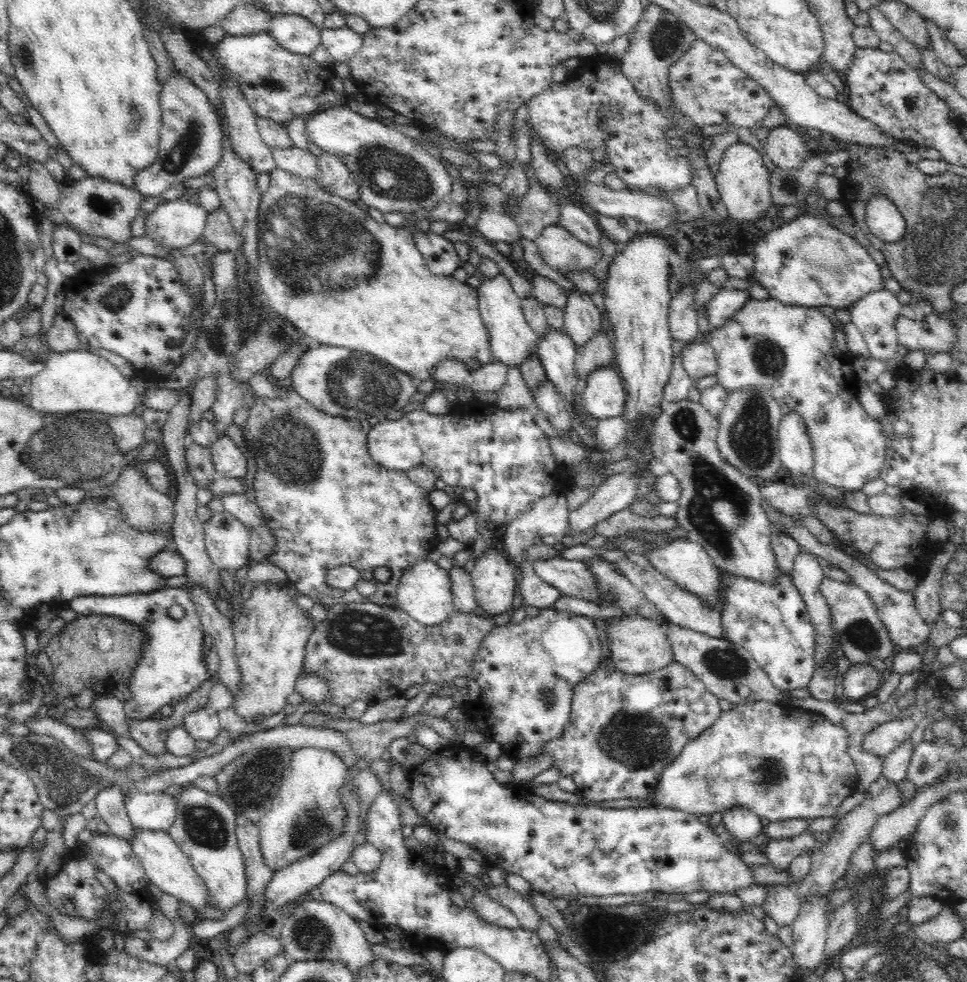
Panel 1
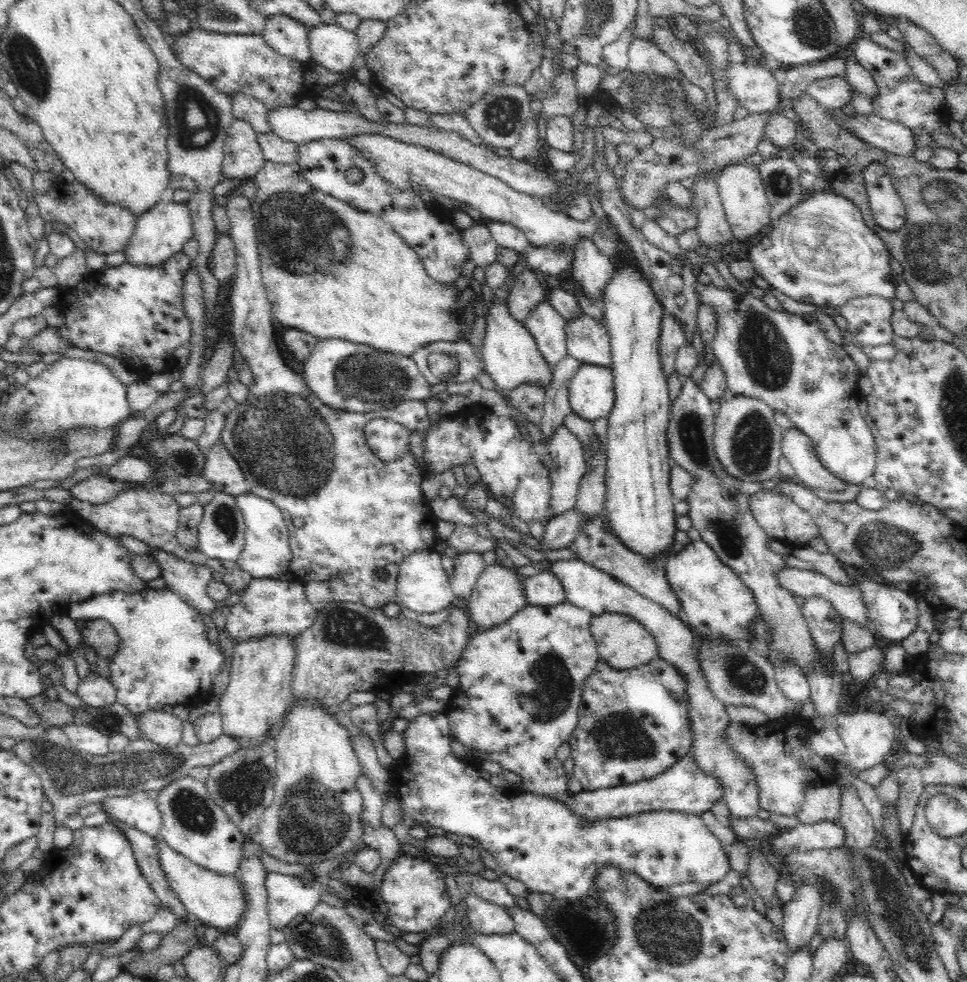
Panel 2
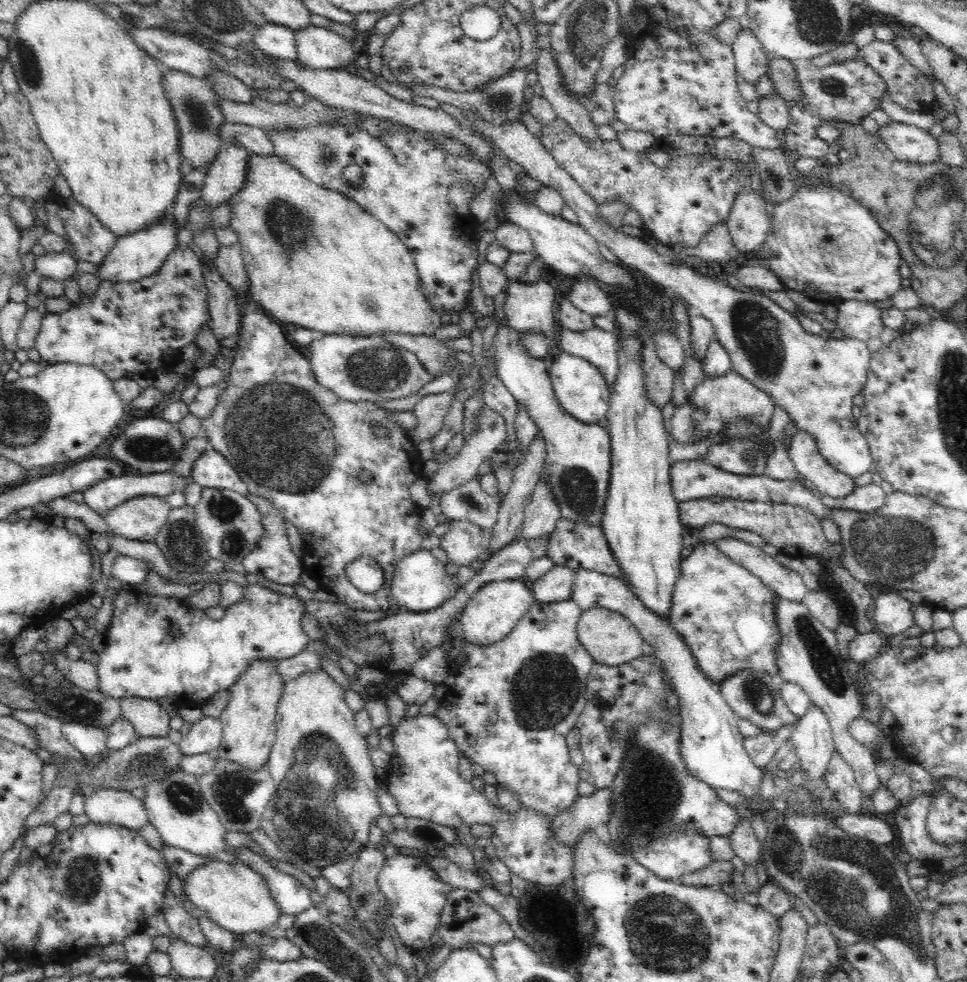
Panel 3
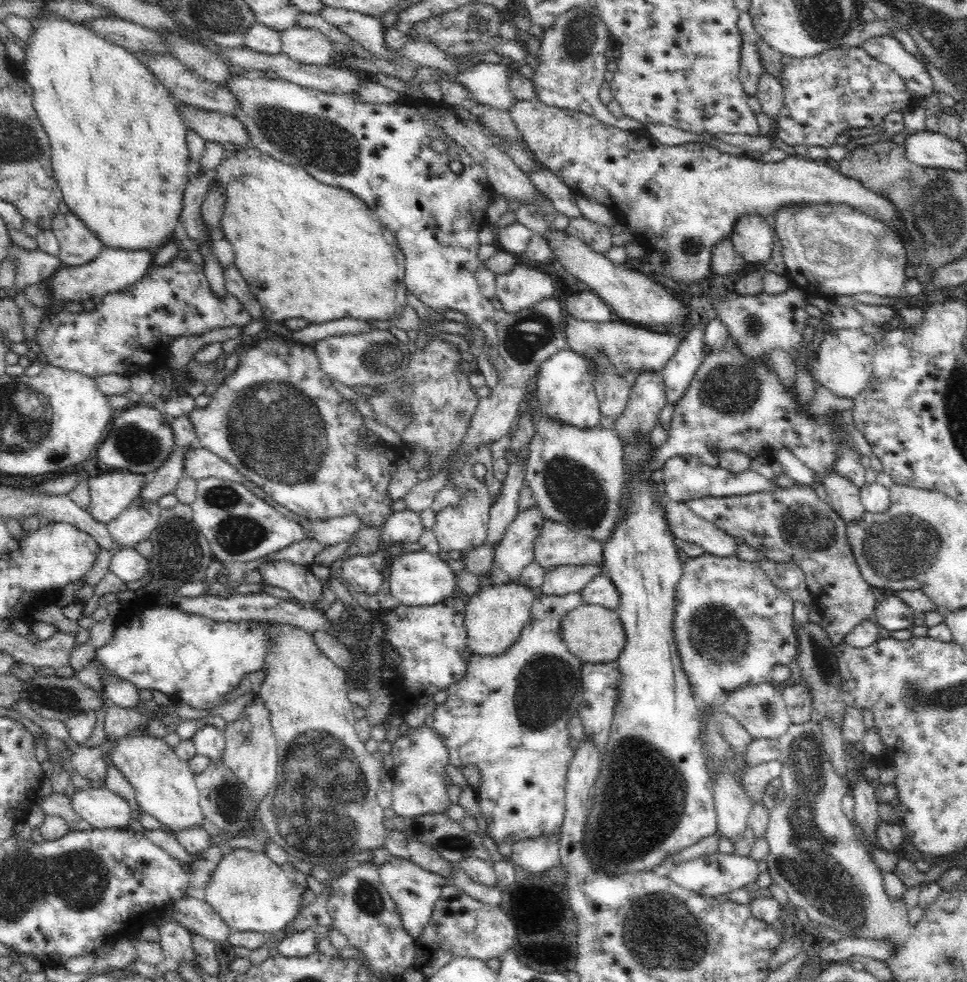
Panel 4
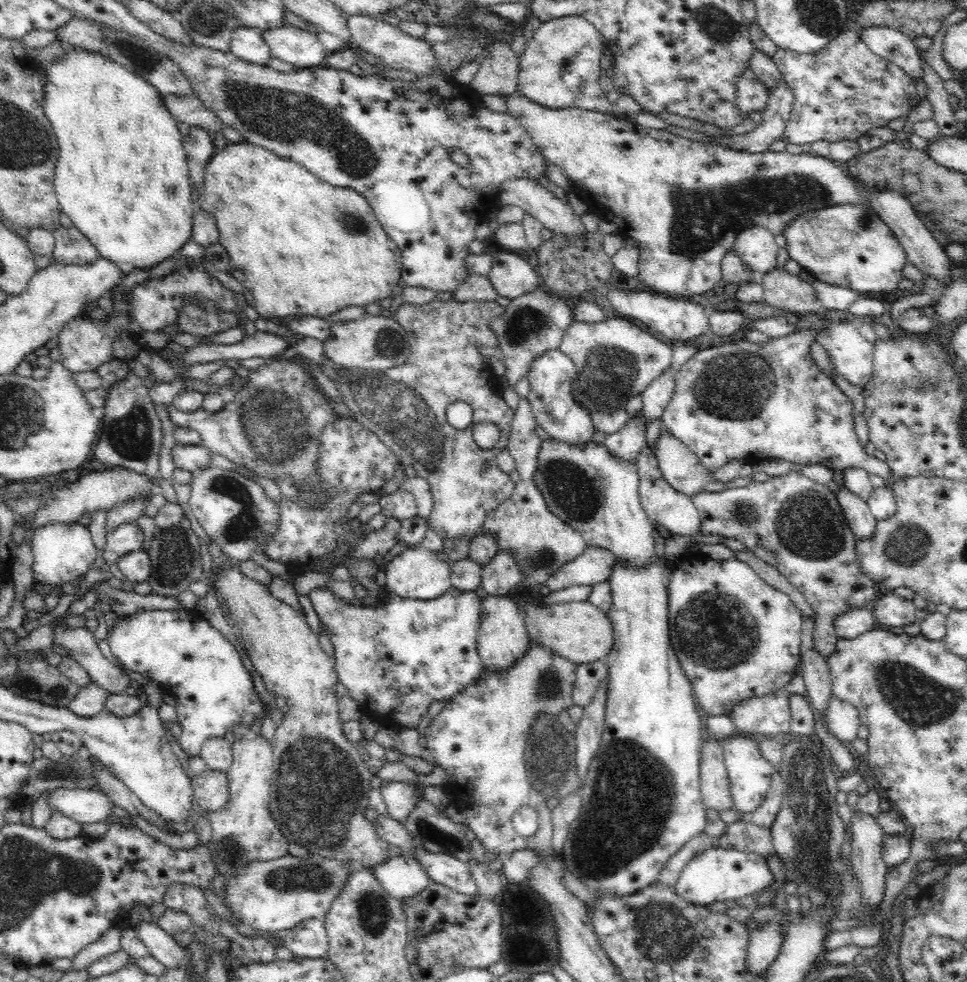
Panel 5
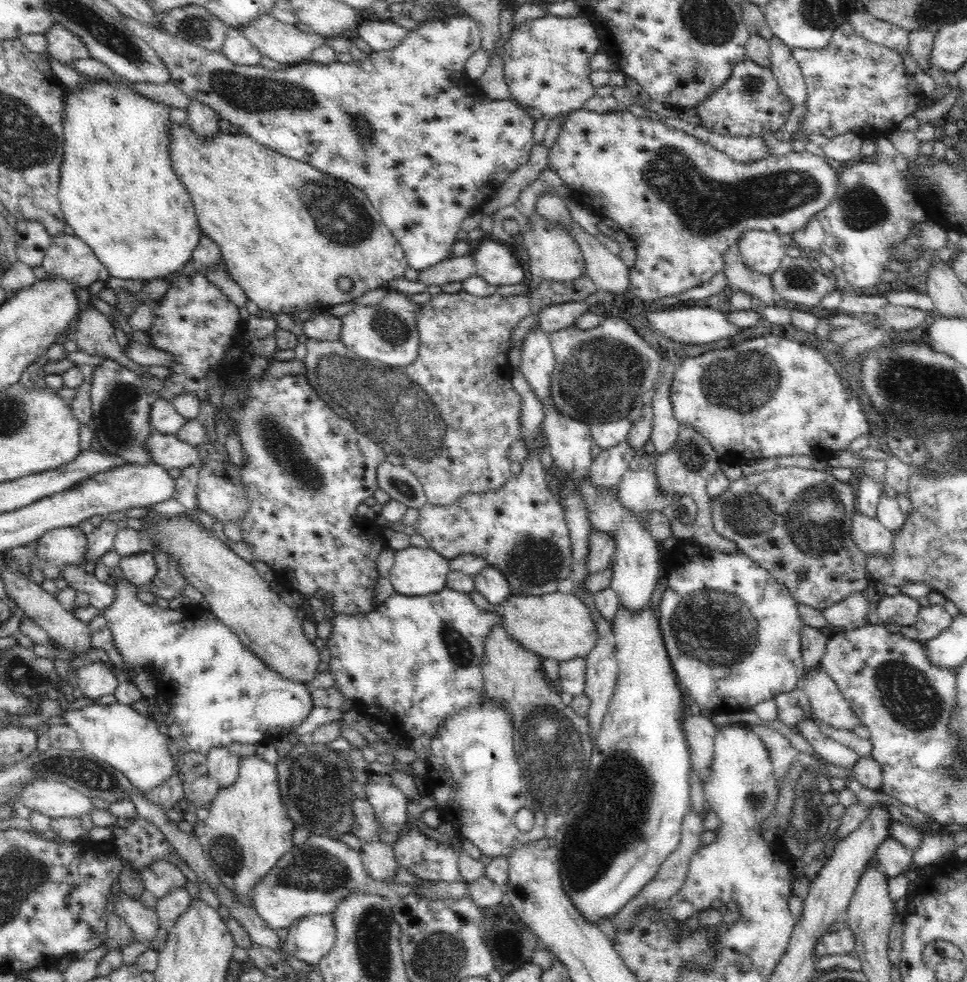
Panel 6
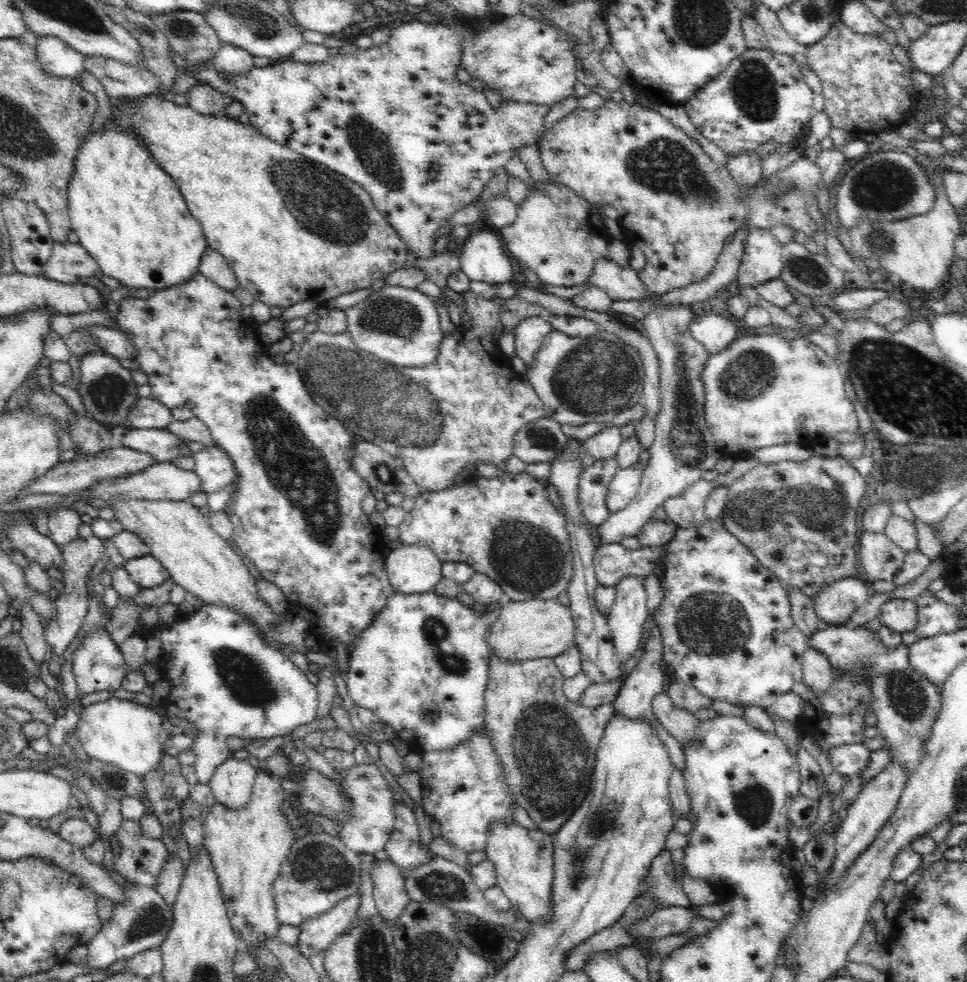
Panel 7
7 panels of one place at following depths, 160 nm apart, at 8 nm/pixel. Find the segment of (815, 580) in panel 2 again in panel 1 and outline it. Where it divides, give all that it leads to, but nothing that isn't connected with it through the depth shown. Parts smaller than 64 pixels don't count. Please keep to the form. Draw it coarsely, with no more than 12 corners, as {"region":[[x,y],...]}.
{"region":[[820,582],[843,655],[852,666],[896,648],[859,585]]}

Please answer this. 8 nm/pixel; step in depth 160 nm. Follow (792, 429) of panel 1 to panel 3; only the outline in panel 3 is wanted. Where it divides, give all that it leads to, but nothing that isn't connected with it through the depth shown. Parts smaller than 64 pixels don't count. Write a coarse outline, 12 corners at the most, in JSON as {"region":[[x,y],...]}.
{"region":[[799,430],[787,451],[798,475],[822,495],[844,498],[854,479],[820,454],[814,437]]}

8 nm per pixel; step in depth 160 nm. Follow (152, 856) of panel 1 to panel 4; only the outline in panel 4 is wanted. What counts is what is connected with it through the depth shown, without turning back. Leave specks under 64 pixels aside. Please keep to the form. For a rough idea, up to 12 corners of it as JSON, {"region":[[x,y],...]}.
{"region":[[226,851],[204,901],[228,928],[274,933],[306,889],[268,858]]}

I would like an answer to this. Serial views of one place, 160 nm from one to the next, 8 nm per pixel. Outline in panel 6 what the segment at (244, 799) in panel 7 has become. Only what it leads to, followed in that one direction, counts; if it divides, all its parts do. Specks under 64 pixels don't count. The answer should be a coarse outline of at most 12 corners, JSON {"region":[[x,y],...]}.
{"region":[[228,747],[206,754],[208,776],[221,788],[238,778],[240,757]]}

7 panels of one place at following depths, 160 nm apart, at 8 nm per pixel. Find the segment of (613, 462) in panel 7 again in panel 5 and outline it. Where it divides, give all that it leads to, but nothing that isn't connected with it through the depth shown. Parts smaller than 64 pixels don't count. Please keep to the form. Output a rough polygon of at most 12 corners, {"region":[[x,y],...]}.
{"region":[[640,410],[605,445],[634,462],[647,446],[648,422]]}

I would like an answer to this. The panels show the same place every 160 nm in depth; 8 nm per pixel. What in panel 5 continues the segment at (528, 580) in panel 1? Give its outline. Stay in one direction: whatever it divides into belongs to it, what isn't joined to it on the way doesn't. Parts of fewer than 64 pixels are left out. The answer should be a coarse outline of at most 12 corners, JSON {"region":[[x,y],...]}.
{"region":[[590,546],[582,556],[548,576],[554,592],[608,581],[612,552]]}

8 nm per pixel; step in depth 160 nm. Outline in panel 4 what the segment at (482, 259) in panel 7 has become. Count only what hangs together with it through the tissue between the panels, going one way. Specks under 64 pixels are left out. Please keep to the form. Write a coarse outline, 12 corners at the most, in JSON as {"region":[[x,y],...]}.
{"region":[[526,262],[496,275],[502,313],[554,296],[555,281]]}

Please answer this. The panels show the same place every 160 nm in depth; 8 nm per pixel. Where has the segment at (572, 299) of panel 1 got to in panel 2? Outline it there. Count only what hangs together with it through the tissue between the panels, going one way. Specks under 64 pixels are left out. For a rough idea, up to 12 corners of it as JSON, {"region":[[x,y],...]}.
{"region":[[584,312],[565,327],[569,355],[610,367],[610,335]]}

